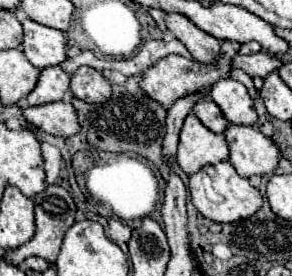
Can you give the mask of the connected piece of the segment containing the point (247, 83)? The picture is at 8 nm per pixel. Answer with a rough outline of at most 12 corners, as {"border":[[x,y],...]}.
{"border":[[231,70],[231,78],[239,80],[255,100],[257,90],[253,80],[243,70]]}

